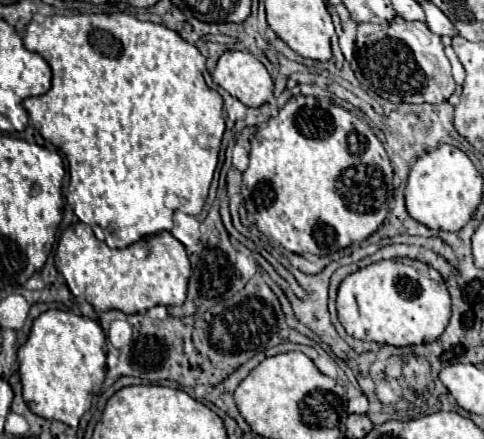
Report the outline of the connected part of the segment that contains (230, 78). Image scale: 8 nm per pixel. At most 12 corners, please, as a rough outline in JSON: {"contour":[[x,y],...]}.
{"contour":[[225,52],[213,82],[251,108],[273,94],[251,52]]}

